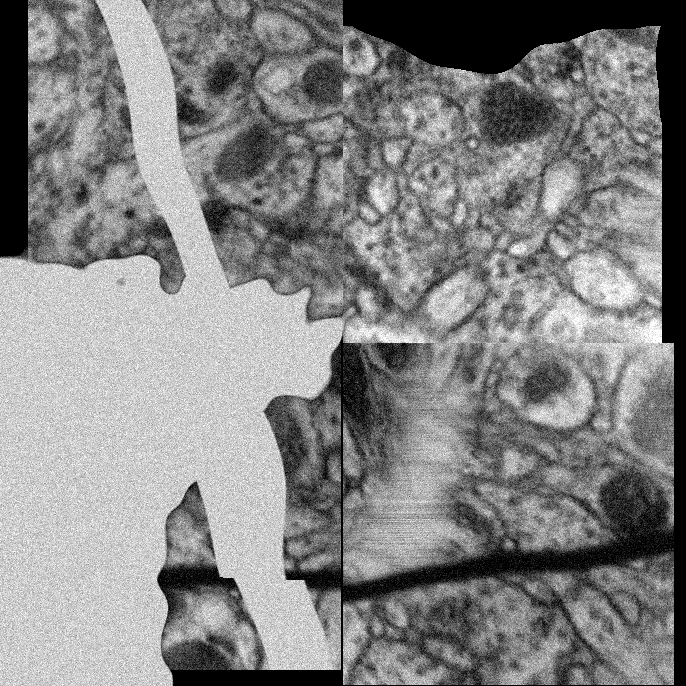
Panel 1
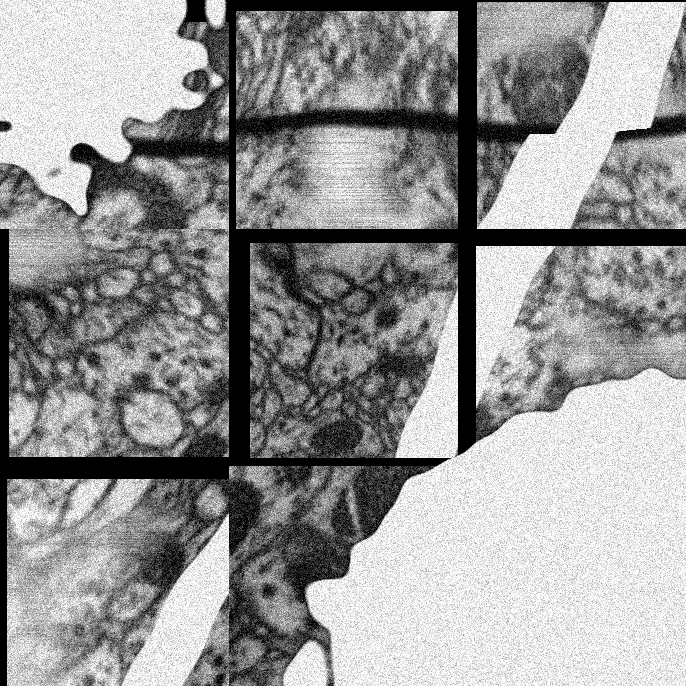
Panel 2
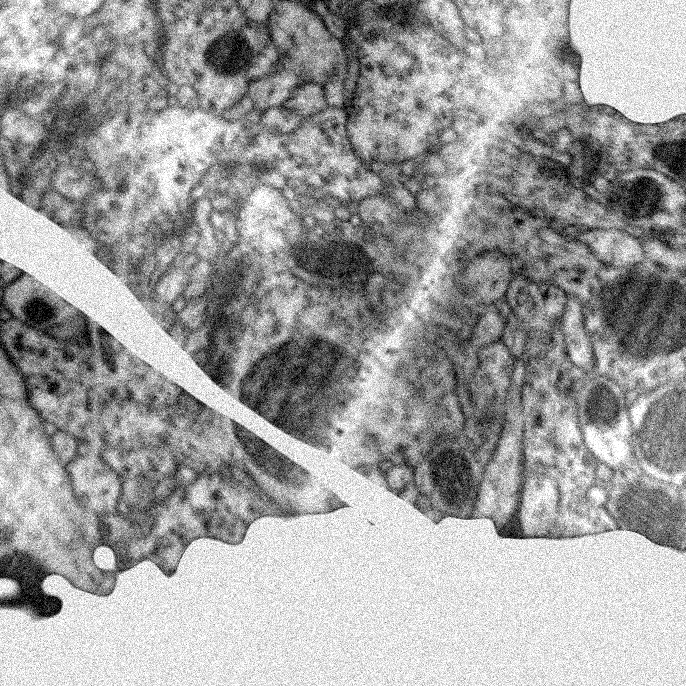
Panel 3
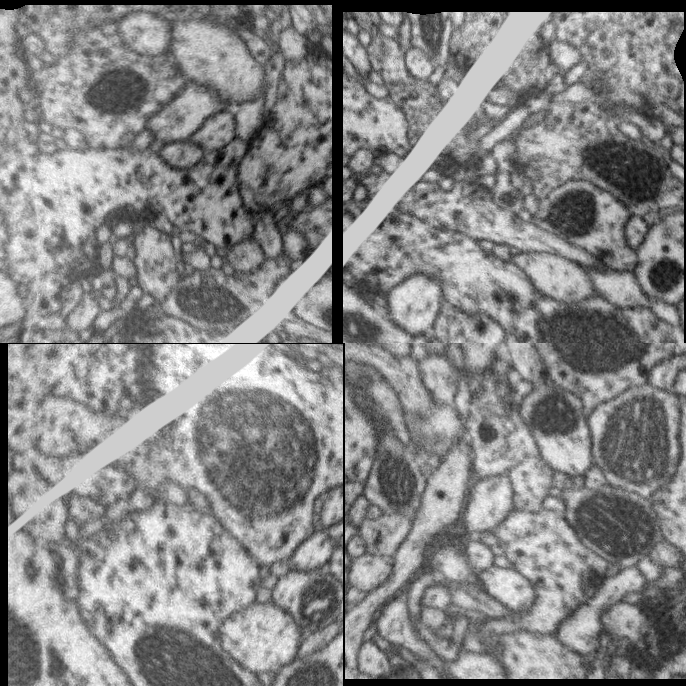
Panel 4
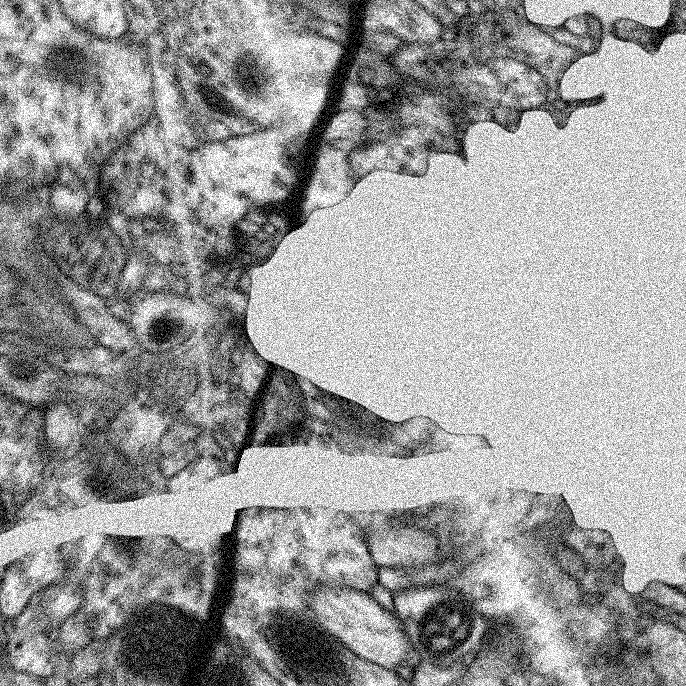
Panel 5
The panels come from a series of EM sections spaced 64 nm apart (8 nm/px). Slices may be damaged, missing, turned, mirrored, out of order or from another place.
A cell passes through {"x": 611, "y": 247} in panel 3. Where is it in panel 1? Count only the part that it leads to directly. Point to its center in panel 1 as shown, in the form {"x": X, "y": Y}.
{"x": 598, "y": 276}

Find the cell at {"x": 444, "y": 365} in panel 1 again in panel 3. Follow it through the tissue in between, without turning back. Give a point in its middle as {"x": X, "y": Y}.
{"x": 492, "y": 376}

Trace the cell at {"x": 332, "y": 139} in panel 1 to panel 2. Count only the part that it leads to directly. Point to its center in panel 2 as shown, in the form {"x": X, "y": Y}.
{"x": 332, "y": 288}

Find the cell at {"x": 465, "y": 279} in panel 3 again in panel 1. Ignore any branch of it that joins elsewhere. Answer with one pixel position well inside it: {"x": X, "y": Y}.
{"x": 454, "y": 299}

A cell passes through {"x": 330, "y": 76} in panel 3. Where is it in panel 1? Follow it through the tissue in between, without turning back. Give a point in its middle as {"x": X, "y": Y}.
{"x": 276, "y": 32}

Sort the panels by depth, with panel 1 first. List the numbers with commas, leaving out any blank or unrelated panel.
1, 5, 2, 4, 3

